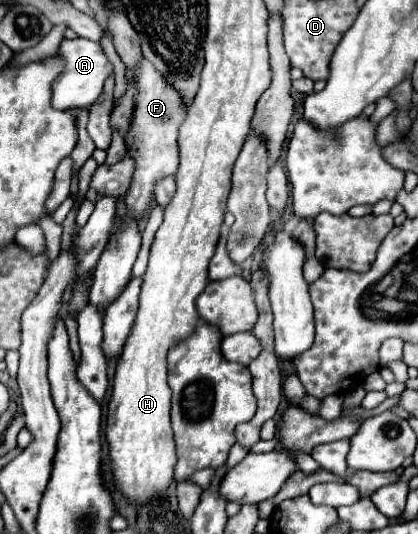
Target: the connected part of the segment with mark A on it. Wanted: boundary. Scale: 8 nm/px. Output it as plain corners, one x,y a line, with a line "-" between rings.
82,37
62,39
58,47
58,57
64,59
64,69
52,83
52,107
58,107
62,111
90,107
100,97
108,73
112,73
112,63
106,59
100,43

